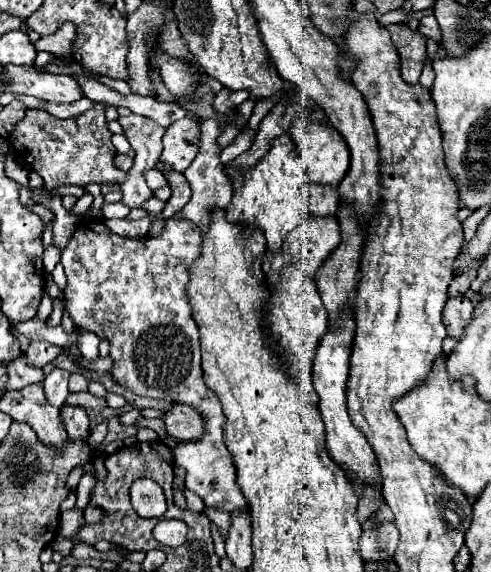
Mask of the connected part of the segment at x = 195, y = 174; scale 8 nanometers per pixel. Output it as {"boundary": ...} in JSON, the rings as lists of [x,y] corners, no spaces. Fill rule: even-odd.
{"boundary":[[[204,120],[200,124],[200,152],[196,154],[194,162],[184,170],[184,176],[192,188],[192,198],[190,202],[180,210],[180,214],[184,214],[184,218],[198,222],[198,226],[206,232],[208,228],[208,216],[212,208],[226,208],[226,204],[230,202],[230,180],[224,174],[224,166],[220,162],[220,148],[216,144],[216,138],[220,136],[220,126],[210,126],[210,120]],[[208,124],[208,126],[206,126]]]}

